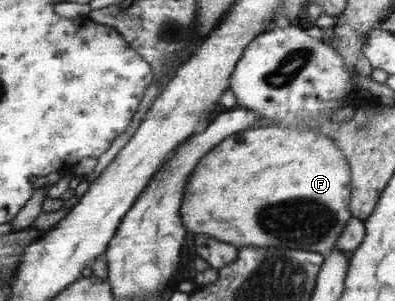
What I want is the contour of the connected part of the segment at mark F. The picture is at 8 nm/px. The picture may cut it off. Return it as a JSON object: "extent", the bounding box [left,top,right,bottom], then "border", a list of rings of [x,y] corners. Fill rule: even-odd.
{"extent":[179,126,351,258],"border":[[[266,126],[255,127],[253,130],[241,131],[236,135],[230,136],[216,148],[212,148],[207,155],[204,155],[200,163],[194,168],[191,176],[188,177],[188,200],[184,200],[184,208],[179,208],[182,216],[184,212],[184,228],[194,234],[208,234],[212,240],[230,244],[230,246],[284,246],[290,250],[302,250],[306,252],[319,253],[323,258],[328,256],[334,249],[334,243],[338,236],[342,234],[347,220],[351,217],[351,170],[348,160],[345,159],[343,152],[334,144],[330,137],[323,134],[323,130],[312,132],[312,130],[302,130],[298,127]]]}

